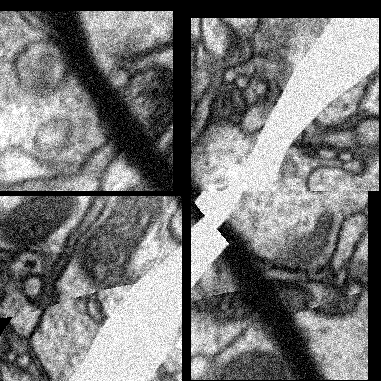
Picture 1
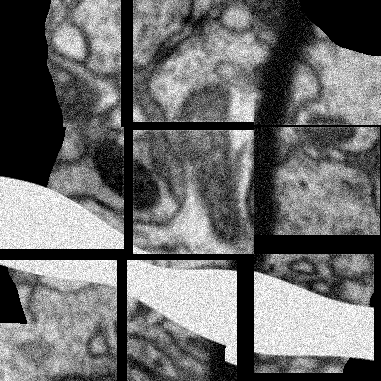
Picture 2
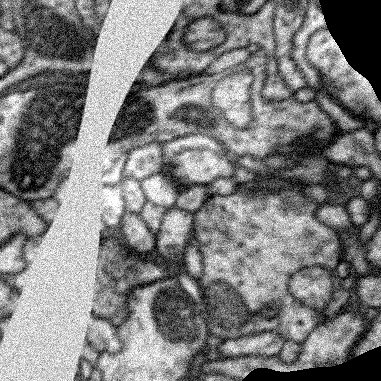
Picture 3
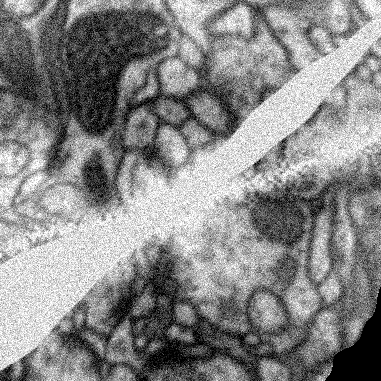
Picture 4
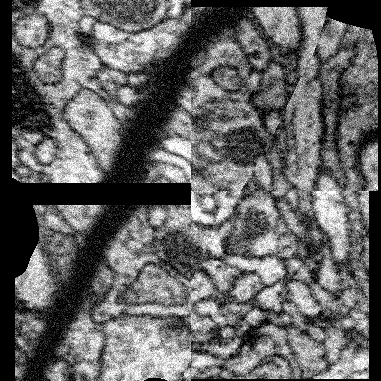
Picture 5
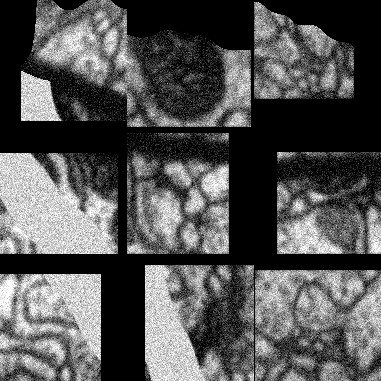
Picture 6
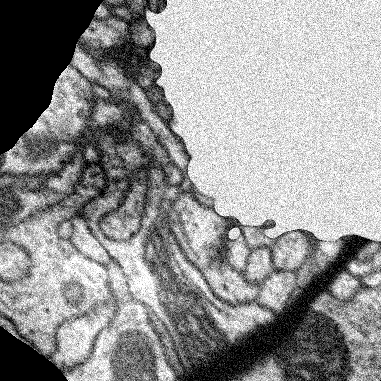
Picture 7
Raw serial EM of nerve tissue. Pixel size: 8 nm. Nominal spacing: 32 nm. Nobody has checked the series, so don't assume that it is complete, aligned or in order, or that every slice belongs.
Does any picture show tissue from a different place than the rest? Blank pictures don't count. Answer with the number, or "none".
5

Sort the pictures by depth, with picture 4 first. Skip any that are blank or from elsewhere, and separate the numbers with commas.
4, 3, 6, 1, 7, 2

